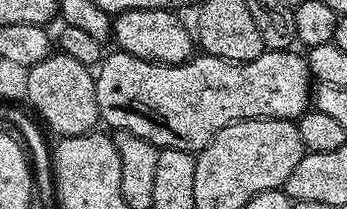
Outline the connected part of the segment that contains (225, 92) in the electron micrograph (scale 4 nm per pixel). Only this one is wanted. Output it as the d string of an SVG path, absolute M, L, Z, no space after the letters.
M269 49L262 55L258 55L258 59L250 59L249 61L227 61L226 59L218 59L217 57L209 57L207 55L194 55L189 61L184 61L180 65L159 65L156 61L138 59L134 55L130 55L123 51L112 51L112 54L109 52L107 56L100 61L94 76L96 79L98 107L100 108L100 121L103 122L103 124L113 125L113 130L116 131L121 129L130 131L134 135L146 139L157 147L181 149L182 151L191 154L195 154L197 151L205 149L207 145L216 138L218 131L222 131L222 127L230 127L239 121L259 121L261 117L299 119L299 117L309 108L310 98L314 92L314 78L310 70L308 70L307 60L305 60L301 54L299 57L299 55L296 54L296 51L289 51L286 49Z

